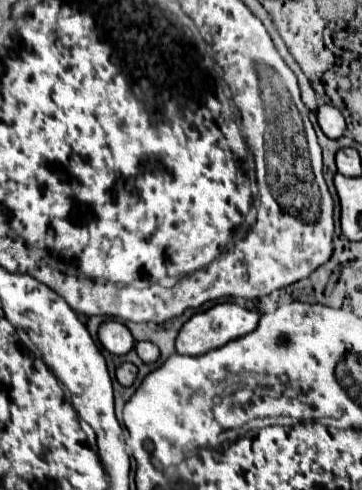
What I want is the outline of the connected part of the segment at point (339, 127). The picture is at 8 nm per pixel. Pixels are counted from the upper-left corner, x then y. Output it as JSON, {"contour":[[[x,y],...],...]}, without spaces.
{"contour":[[[322,104],[322,106],[318,108],[316,116],[318,116],[318,124],[320,124],[322,132],[324,132],[328,138],[336,140],[336,138],[340,138],[340,136],[344,134],[346,122],[344,122],[344,118],[342,118],[342,114],[340,114],[338,108],[328,106],[328,104]]]}

